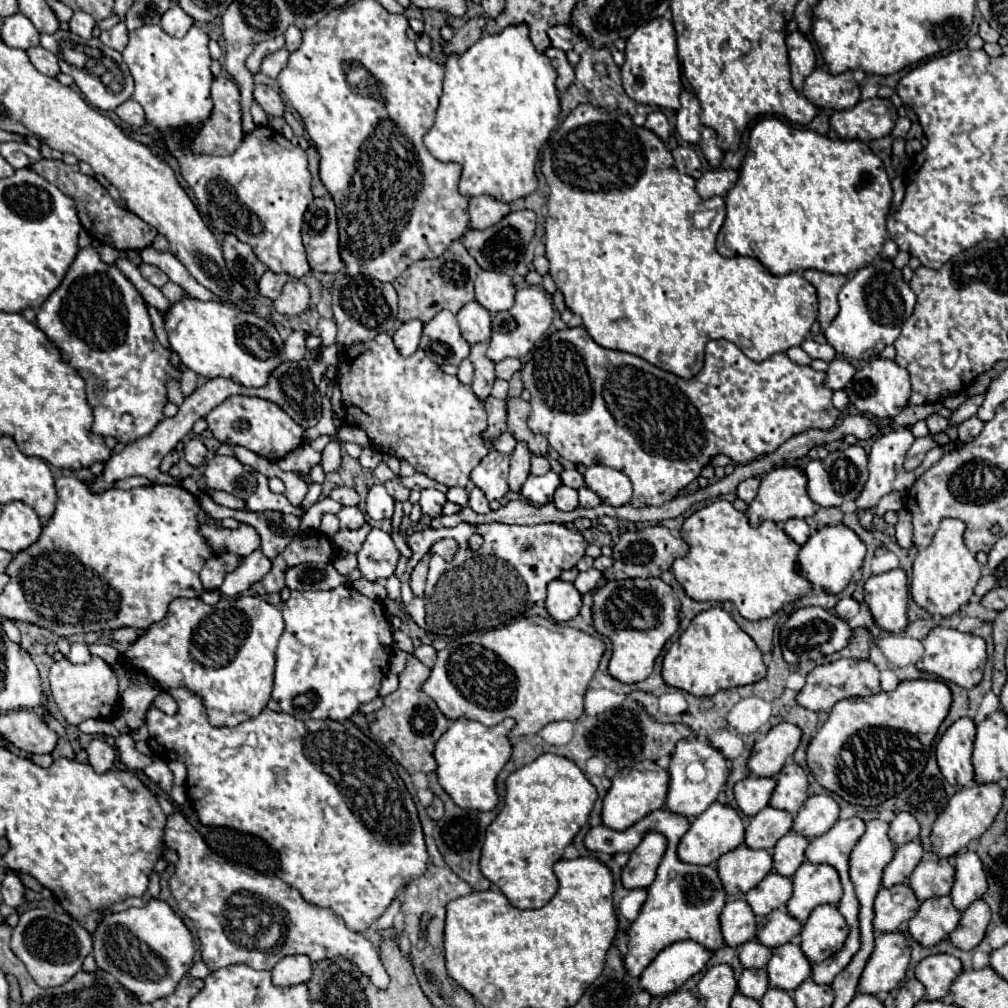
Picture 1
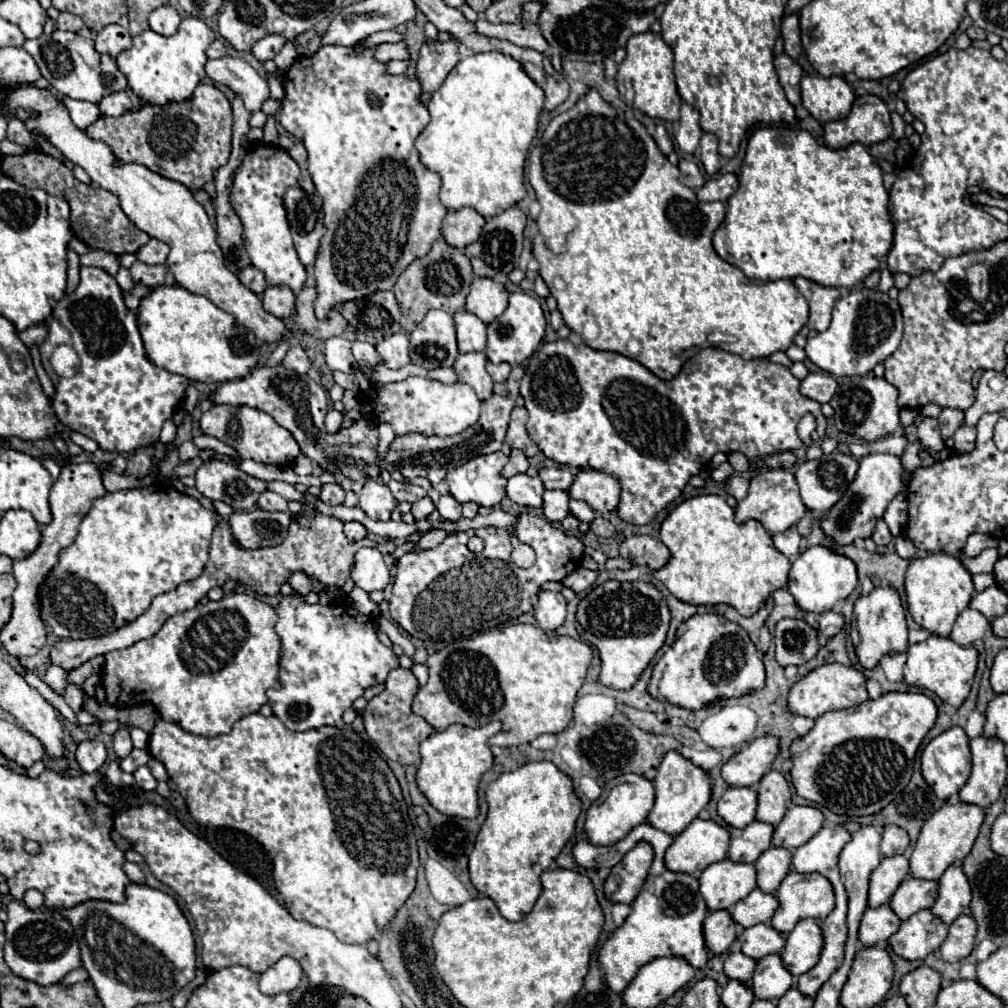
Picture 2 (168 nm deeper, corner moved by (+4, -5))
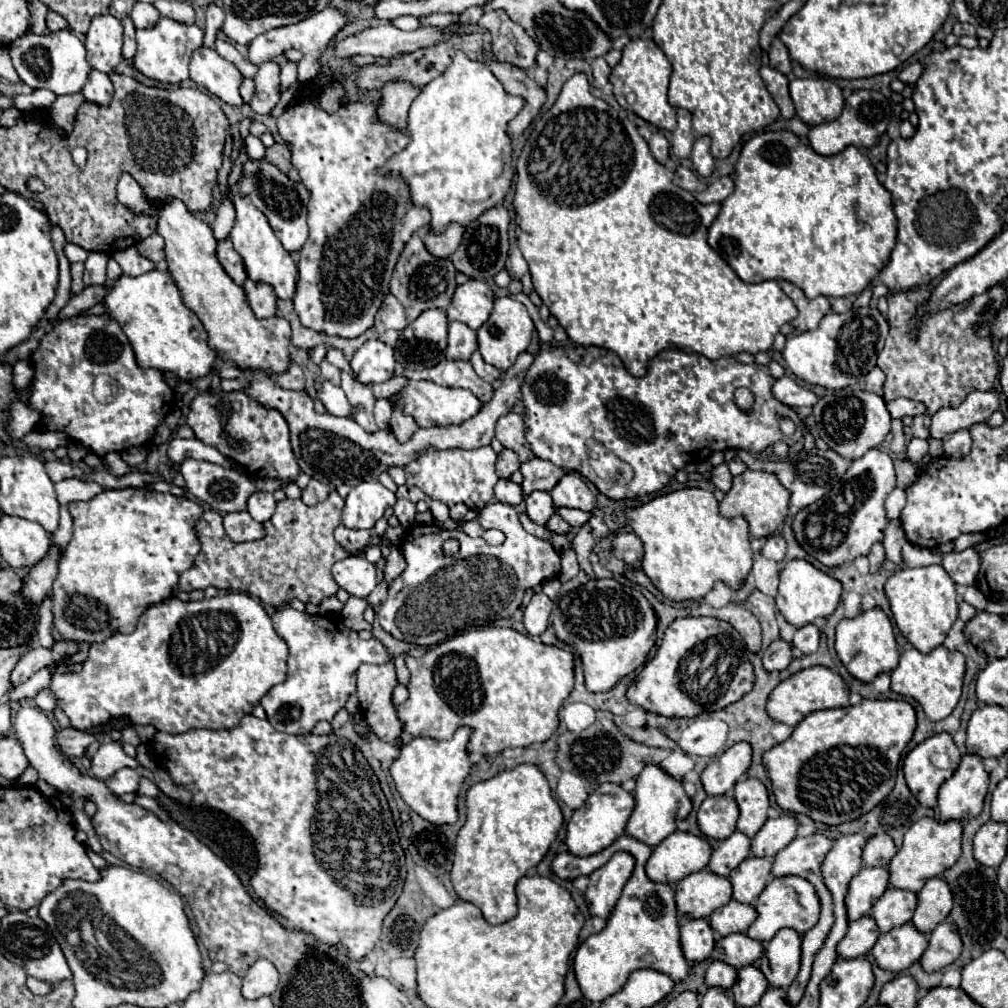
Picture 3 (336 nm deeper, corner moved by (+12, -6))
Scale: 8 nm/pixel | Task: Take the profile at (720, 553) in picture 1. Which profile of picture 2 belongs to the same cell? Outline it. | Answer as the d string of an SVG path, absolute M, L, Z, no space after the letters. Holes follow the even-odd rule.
M699 495L675 505L661 523L659 539L671 551L671 559L653 571L653 577L685 603L727 603L741 615L753 615L775 589L787 583L791 563L773 547L771 535L759 521L735 523L733 509L721 495Z

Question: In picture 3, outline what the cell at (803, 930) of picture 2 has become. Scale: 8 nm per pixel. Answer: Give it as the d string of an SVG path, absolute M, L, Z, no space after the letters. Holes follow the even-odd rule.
M781 928L773 940L767 942L765 954L759 962L761 972L771 986L787 988L799 972L801 964L801 934L793 928Z

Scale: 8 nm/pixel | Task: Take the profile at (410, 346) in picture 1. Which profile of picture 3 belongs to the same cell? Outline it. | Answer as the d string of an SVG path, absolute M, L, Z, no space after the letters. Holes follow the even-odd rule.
M377 338L367 340L351 358L351 368L355 378L367 386L385 382L393 376L395 370L393 348Z

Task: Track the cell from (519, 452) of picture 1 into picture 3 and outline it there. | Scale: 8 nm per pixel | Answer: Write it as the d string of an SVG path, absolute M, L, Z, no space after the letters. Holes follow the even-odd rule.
M503 450L497 458L497 476L499 478L511 478L513 472L517 472L521 466L519 462L519 456L513 452L513 450Z

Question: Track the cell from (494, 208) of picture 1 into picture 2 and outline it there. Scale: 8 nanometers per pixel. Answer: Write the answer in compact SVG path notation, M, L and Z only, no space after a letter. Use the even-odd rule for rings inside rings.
M469 207L461 211L449 211L443 219L443 237L441 239L447 245L463 251L467 245L479 239L483 225L485 225L485 219Z

